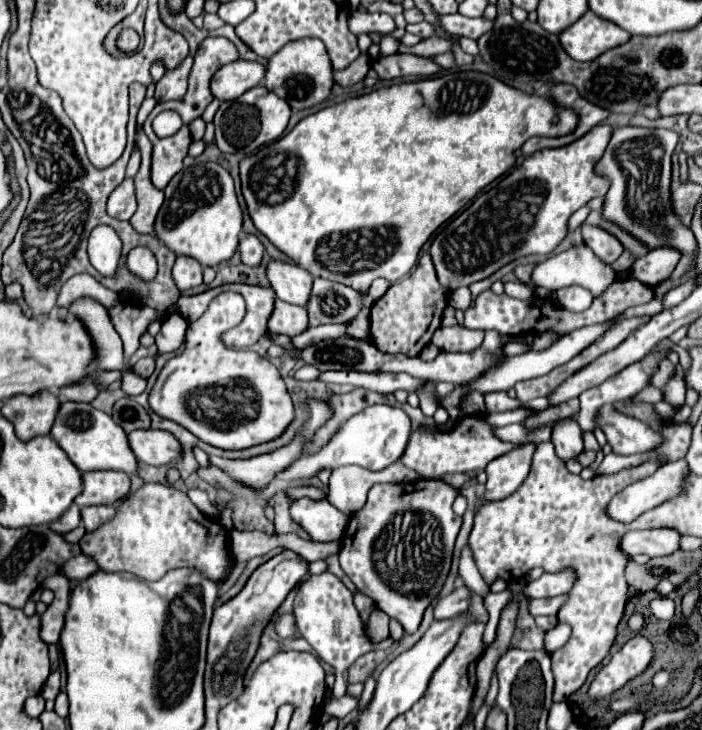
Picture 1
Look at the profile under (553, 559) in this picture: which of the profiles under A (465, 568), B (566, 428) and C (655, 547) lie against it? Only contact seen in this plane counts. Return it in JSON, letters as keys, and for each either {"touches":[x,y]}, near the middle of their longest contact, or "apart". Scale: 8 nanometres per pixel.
{"A":{"touches":[477,565]},"B":{"touches":[556,452]},"C":{"touches":[619,547]}}

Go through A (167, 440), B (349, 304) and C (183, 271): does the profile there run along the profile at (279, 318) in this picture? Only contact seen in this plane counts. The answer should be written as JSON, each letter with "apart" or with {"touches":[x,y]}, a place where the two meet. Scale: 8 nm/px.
{"A":"apart","B":{"touches":[307,316]},"C":"apart"}

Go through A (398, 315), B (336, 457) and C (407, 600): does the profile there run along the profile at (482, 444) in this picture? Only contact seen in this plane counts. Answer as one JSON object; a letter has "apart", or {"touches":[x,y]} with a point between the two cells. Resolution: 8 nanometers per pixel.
{"A":"apart","B":{"touches":[403,451]},"C":{"touches":[429,478]}}

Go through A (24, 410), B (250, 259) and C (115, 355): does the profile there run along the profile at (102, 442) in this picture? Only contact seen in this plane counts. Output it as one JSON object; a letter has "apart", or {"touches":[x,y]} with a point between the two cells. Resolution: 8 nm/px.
{"A":{"touches":[54,416]},"B":"apart","C":"apart"}

